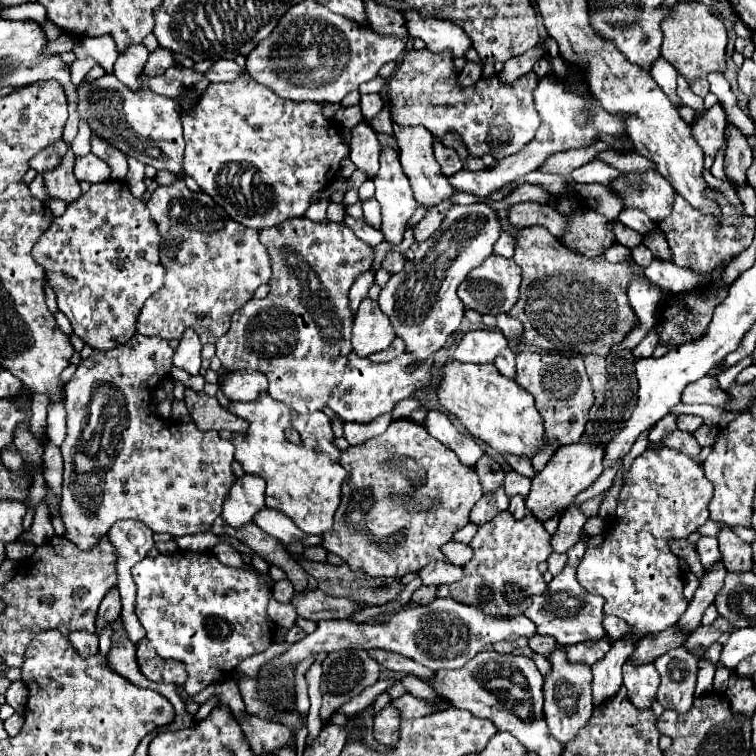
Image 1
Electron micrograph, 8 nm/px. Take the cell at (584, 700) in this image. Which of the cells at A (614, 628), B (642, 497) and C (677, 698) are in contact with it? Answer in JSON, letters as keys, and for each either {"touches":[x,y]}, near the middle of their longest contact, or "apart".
{"A":"apart","B":{"touches":[591,686]},"C":"apart"}

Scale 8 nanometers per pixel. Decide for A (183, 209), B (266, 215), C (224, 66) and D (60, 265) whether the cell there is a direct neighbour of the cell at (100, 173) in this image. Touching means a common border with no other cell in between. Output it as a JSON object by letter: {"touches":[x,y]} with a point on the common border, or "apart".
{"A":"apart","B":"apart","C":"apart","D":{"touches":[100,182]}}

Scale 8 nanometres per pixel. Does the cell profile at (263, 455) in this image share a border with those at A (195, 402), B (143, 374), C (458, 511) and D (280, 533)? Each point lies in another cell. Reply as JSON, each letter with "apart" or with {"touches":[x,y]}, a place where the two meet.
{"A":{"touches":[240,418]},"B":{"touches":[229,441]},"C":{"touches":[340,494]},"D":{"touches":[292,521]}}

